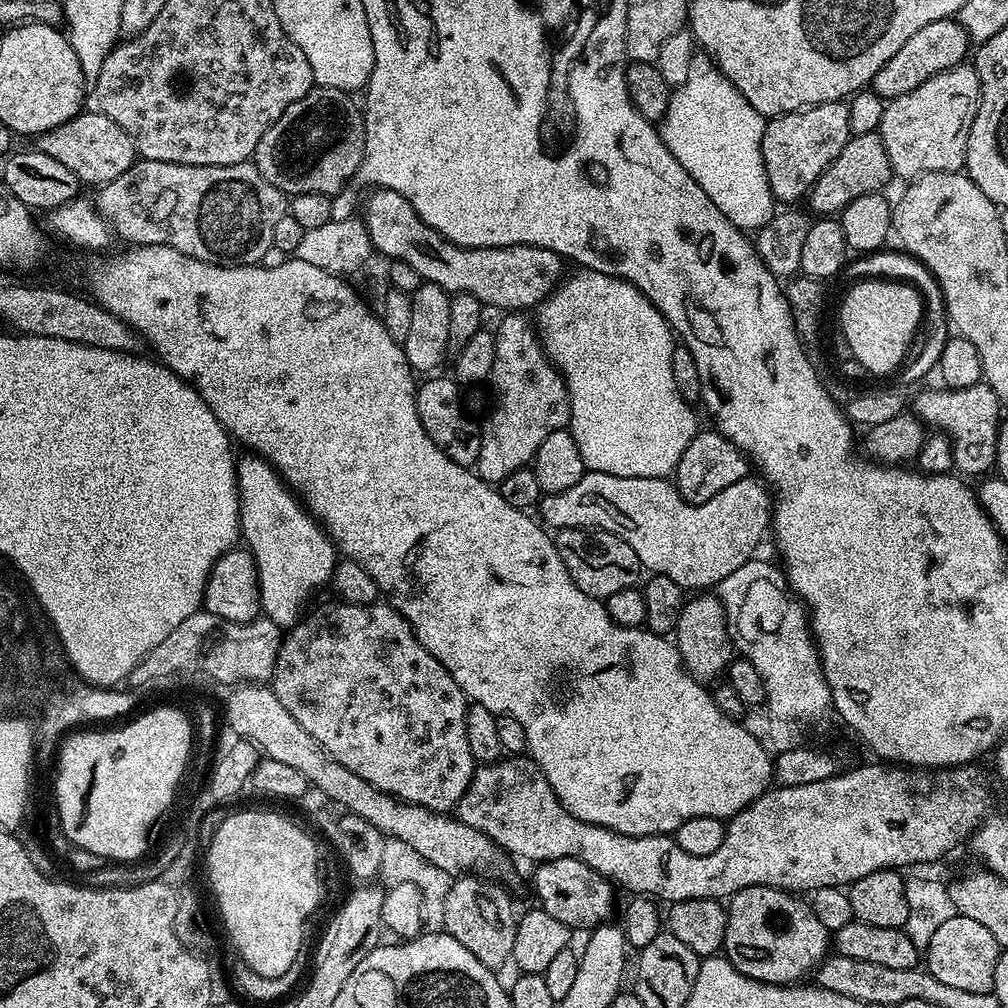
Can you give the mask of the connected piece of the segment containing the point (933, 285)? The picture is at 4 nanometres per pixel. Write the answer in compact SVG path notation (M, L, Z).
M881 250L877 253L869 253L865 256L853 259L845 267L845 277L850 277L850 280L858 280L861 278L885 278L901 280L918 287L918 290L923 298L924 311L921 319L920 339L919 339L915 354L903 369L904 378L908 382L914 382L924 377L928 372L935 371L935 368L940 363L942 350L945 349L945 344L950 335L950 321L948 319L947 308L944 302L944 296L941 294L940 284L932 277L931 272L917 258L909 254L895 250L896 252L888 252L889 250Z

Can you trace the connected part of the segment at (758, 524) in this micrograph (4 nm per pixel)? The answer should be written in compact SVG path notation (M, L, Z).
M585 471L584 476L578 478L578 482L574 482L574 486L570 486L570 490L562 490L561 492L545 495L538 505L538 513L540 512L541 516L539 516L539 519L552 530L561 528L601 528L604 532L613 532L615 536L622 538L628 543L630 550L634 550L634 554L638 554L641 569L658 576L668 576L670 582L678 582L678 586L685 590L691 590L691 588L696 588L692 590L712 590L722 582L722 578L726 578L726 574L734 574L734 570L738 570L738 566L746 566L746 562L757 555L756 547L759 546L764 532L766 536L769 531L773 507L774 496L767 483L752 474L744 476L738 482L734 482L734 486L726 486L726 490L714 494L714 498L710 498L706 502L691 504L682 498L682 494L677 490L675 483L671 479L662 476L658 478L622 478L614 474Z

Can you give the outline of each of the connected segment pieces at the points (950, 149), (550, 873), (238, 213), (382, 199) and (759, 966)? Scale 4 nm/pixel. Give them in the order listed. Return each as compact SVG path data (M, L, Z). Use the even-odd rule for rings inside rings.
M968 62L942 70L942 74L910 90L910 94L887 101L878 131L893 173L915 178L925 172L961 171L965 167L970 126L974 126L979 105L980 79Z
M554 858L535 865L536 873L532 876L532 888L536 891L539 907L546 910L553 918L558 918L569 930L584 928L591 930L600 924L607 924L613 919L612 903L616 896L612 893L614 884L609 877L598 874L586 862L578 858Z
M140 158L130 166L130 170L126 170L126 174L118 174L118 178L114 178L109 184L103 185L97 192L100 193L94 196L96 207L100 209L101 216L107 220L113 233L119 239L121 236L125 240L125 245L161 244L162 246L170 246L190 258L198 258L202 262L225 266L230 264L260 264L263 261L263 256L267 252L271 253L273 251L274 225L286 215L290 208L289 197L282 190L278 190L278 186L266 182L266 178L262 178L262 174L256 169L255 163L252 162L234 165L180 165L174 162L150 161Z
M376 188L364 204L362 219L373 249L388 256L389 261L401 260L418 270L421 281L437 284L449 294L465 292L478 298L481 305L504 310L535 309L561 283L565 275L565 257L554 250L515 244L501 248L463 248L438 234L398 194L389 188Z
M750 886L746 890L738 890L727 901L726 938L722 949L723 955L742 974L767 984L787 984L796 986L804 975L815 973L818 965L826 959L830 952L830 933L814 914L811 903L804 904L799 895L783 892L781 888L770 886Z

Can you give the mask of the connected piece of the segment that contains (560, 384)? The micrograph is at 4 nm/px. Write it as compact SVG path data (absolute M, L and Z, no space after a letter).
M508 314L504 321L501 322L497 328L494 328L494 335L496 337L496 345L494 346L494 366L492 367L492 374L490 377L490 385L492 384L492 392L496 395L496 405L492 408L492 413L488 416L488 421L483 421L480 437L482 438L482 450L478 454L478 462L476 463L475 471L478 473L480 479L487 480L489 484L496 486L500 481L506 478L506 474L514 474L514 470L519 468L527 468L532 463L532 459L536 456L538 446L542 446L542 441L546 439L549 434L554 434L554 430L559 428L568 428L570 424L570 417L572 414L572 401L568 399L568 388L564 385L564 377L556 370L556 365L544 355L544 347L540 344L540 337L534 327L533 321L528 320L527 315L524 314Z

